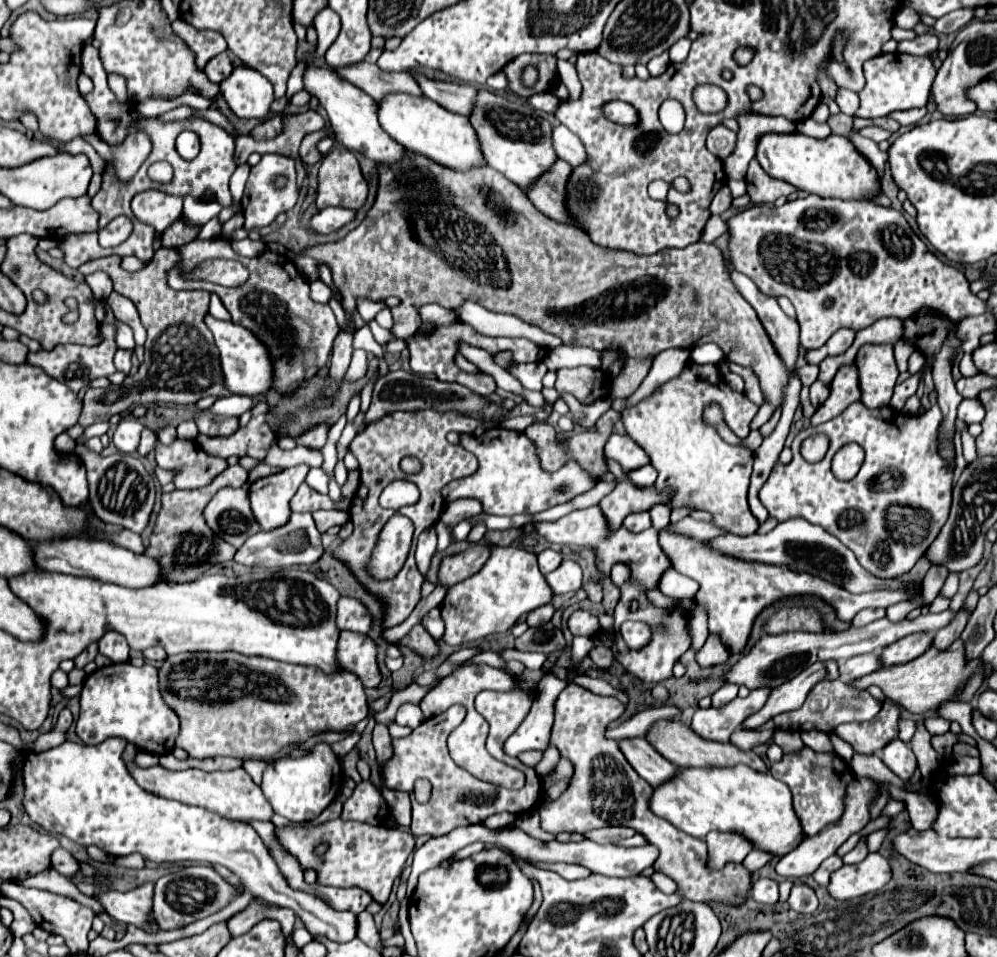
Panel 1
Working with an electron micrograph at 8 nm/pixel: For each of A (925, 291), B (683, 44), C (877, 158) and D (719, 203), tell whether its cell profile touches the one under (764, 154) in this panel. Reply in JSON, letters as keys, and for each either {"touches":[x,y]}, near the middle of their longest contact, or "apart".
{"A":{"touches":[842,198]},"B":"apart","C":{"touches":[864,158]},"D":"apart"}

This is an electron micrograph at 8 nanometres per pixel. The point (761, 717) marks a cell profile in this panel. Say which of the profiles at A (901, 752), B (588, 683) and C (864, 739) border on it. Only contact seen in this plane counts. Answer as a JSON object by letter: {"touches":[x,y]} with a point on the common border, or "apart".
{"A":"apart","B":"apart","C":"apart"}

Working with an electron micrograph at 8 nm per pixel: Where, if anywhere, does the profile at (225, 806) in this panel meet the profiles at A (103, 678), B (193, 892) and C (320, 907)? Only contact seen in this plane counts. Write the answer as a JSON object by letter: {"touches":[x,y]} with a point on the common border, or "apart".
{"A":{"touches":[133,743]},"B":"apart","C":{"touches":[174,799]}}

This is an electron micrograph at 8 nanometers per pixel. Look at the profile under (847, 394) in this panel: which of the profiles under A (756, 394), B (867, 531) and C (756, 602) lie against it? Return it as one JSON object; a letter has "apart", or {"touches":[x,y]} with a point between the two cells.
{"A":"apart","B":{"touches":[835,416]},"C":"apart"}

